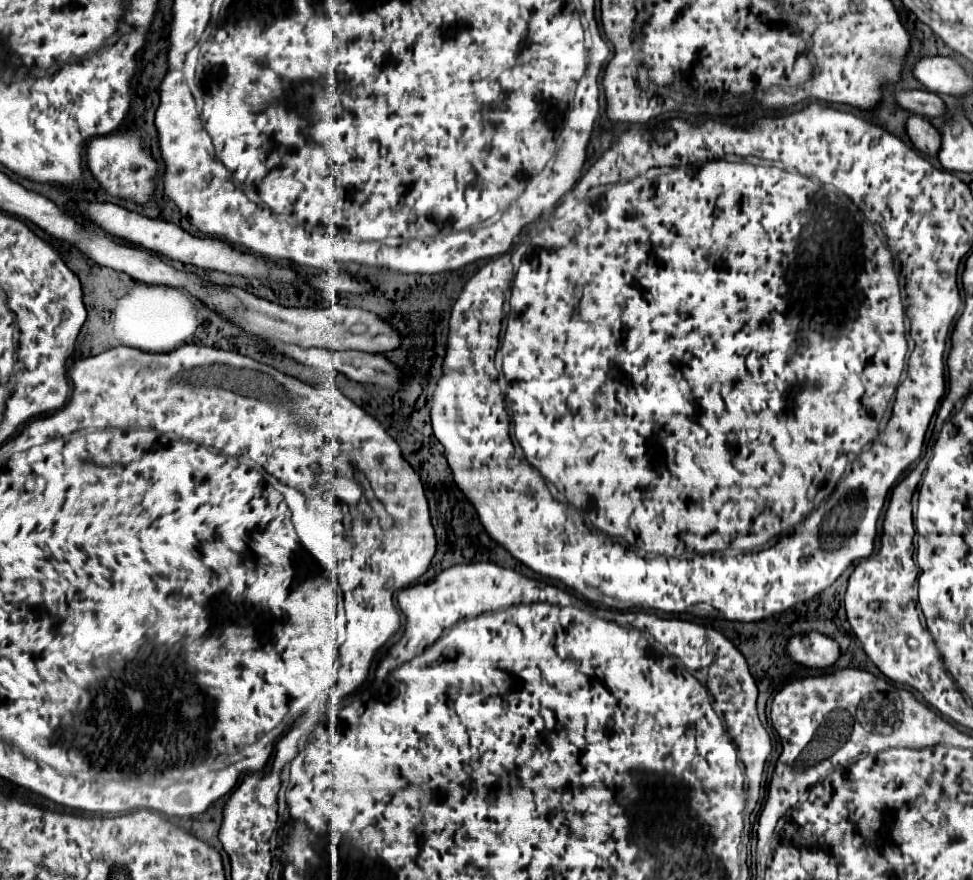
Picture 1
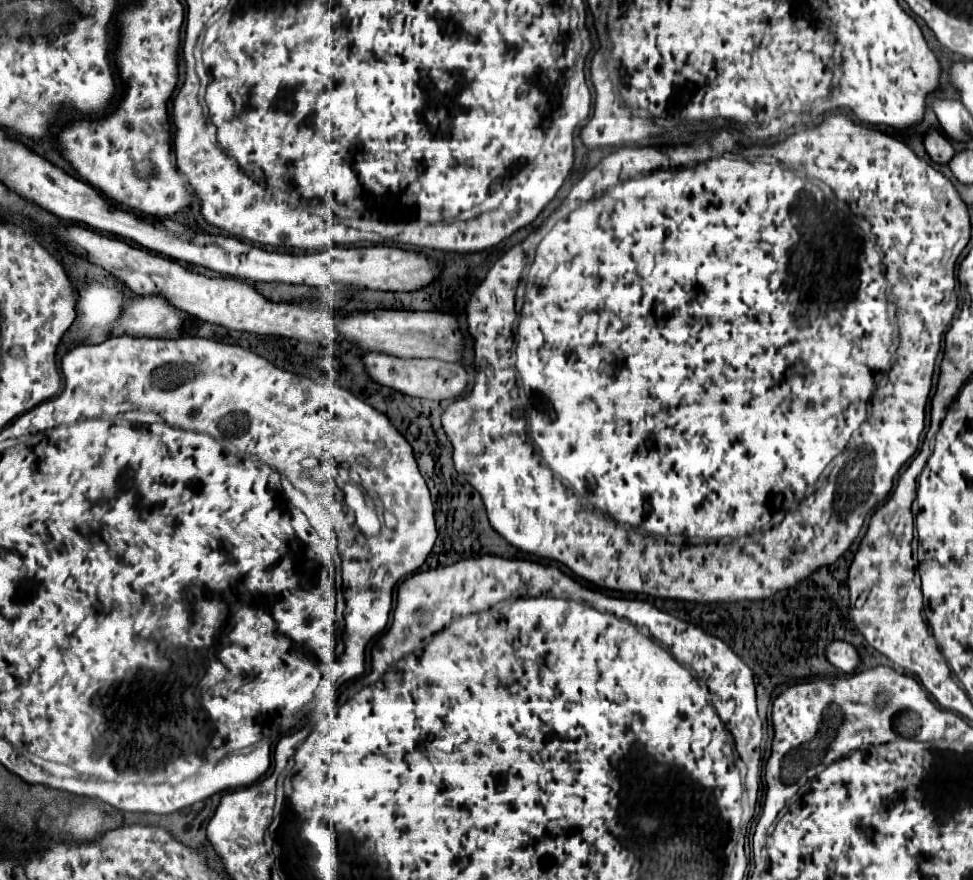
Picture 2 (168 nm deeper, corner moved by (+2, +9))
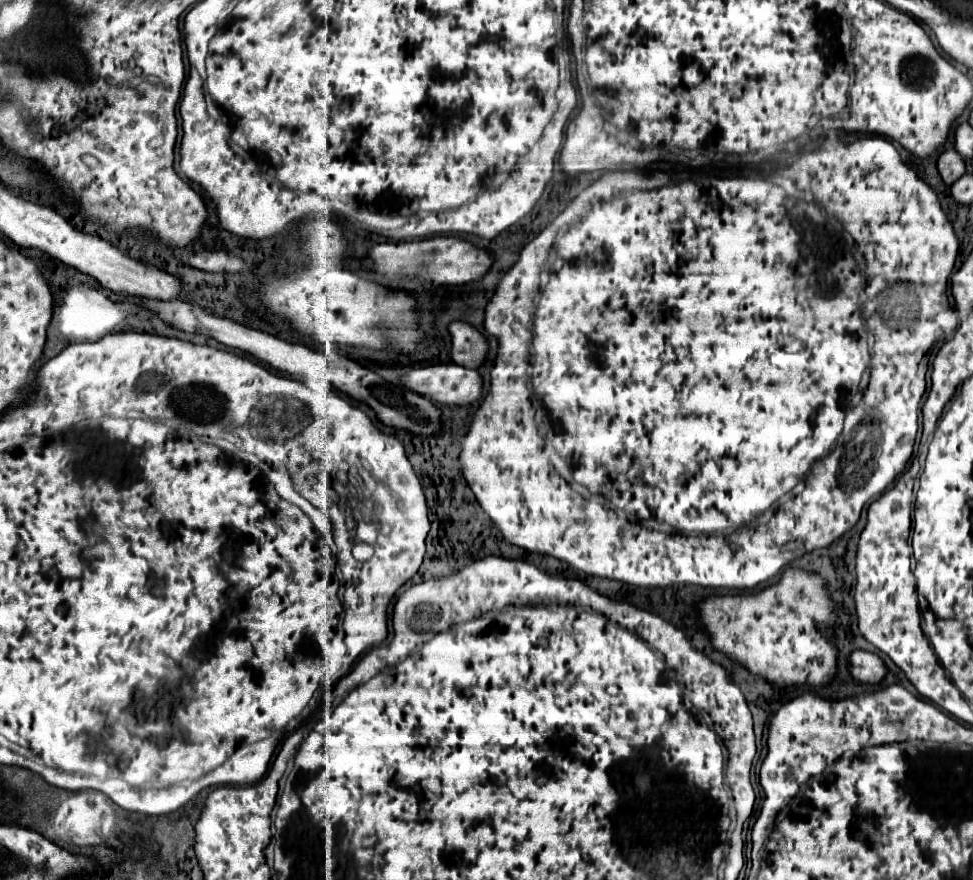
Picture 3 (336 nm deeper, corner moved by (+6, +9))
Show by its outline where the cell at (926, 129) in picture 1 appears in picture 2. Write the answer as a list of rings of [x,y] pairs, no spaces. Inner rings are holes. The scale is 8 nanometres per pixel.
[[[929,128],[925,132],[923,146],[925,146],[927,154],[931,156],[931,160],[937,162],[937,164],[947,164],[949,158],[953,158],[953,154],[955,154],[951,142],[939,130],[935,130],[935,128]]]

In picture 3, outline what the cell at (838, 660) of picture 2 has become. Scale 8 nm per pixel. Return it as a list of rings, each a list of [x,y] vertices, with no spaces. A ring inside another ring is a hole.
[[[857,650],[849,656],[849,670],[857,680],[865,684],[879,684],[887,674],[887,666],[883,664],[883,660],[877,654],[863,650]]]

